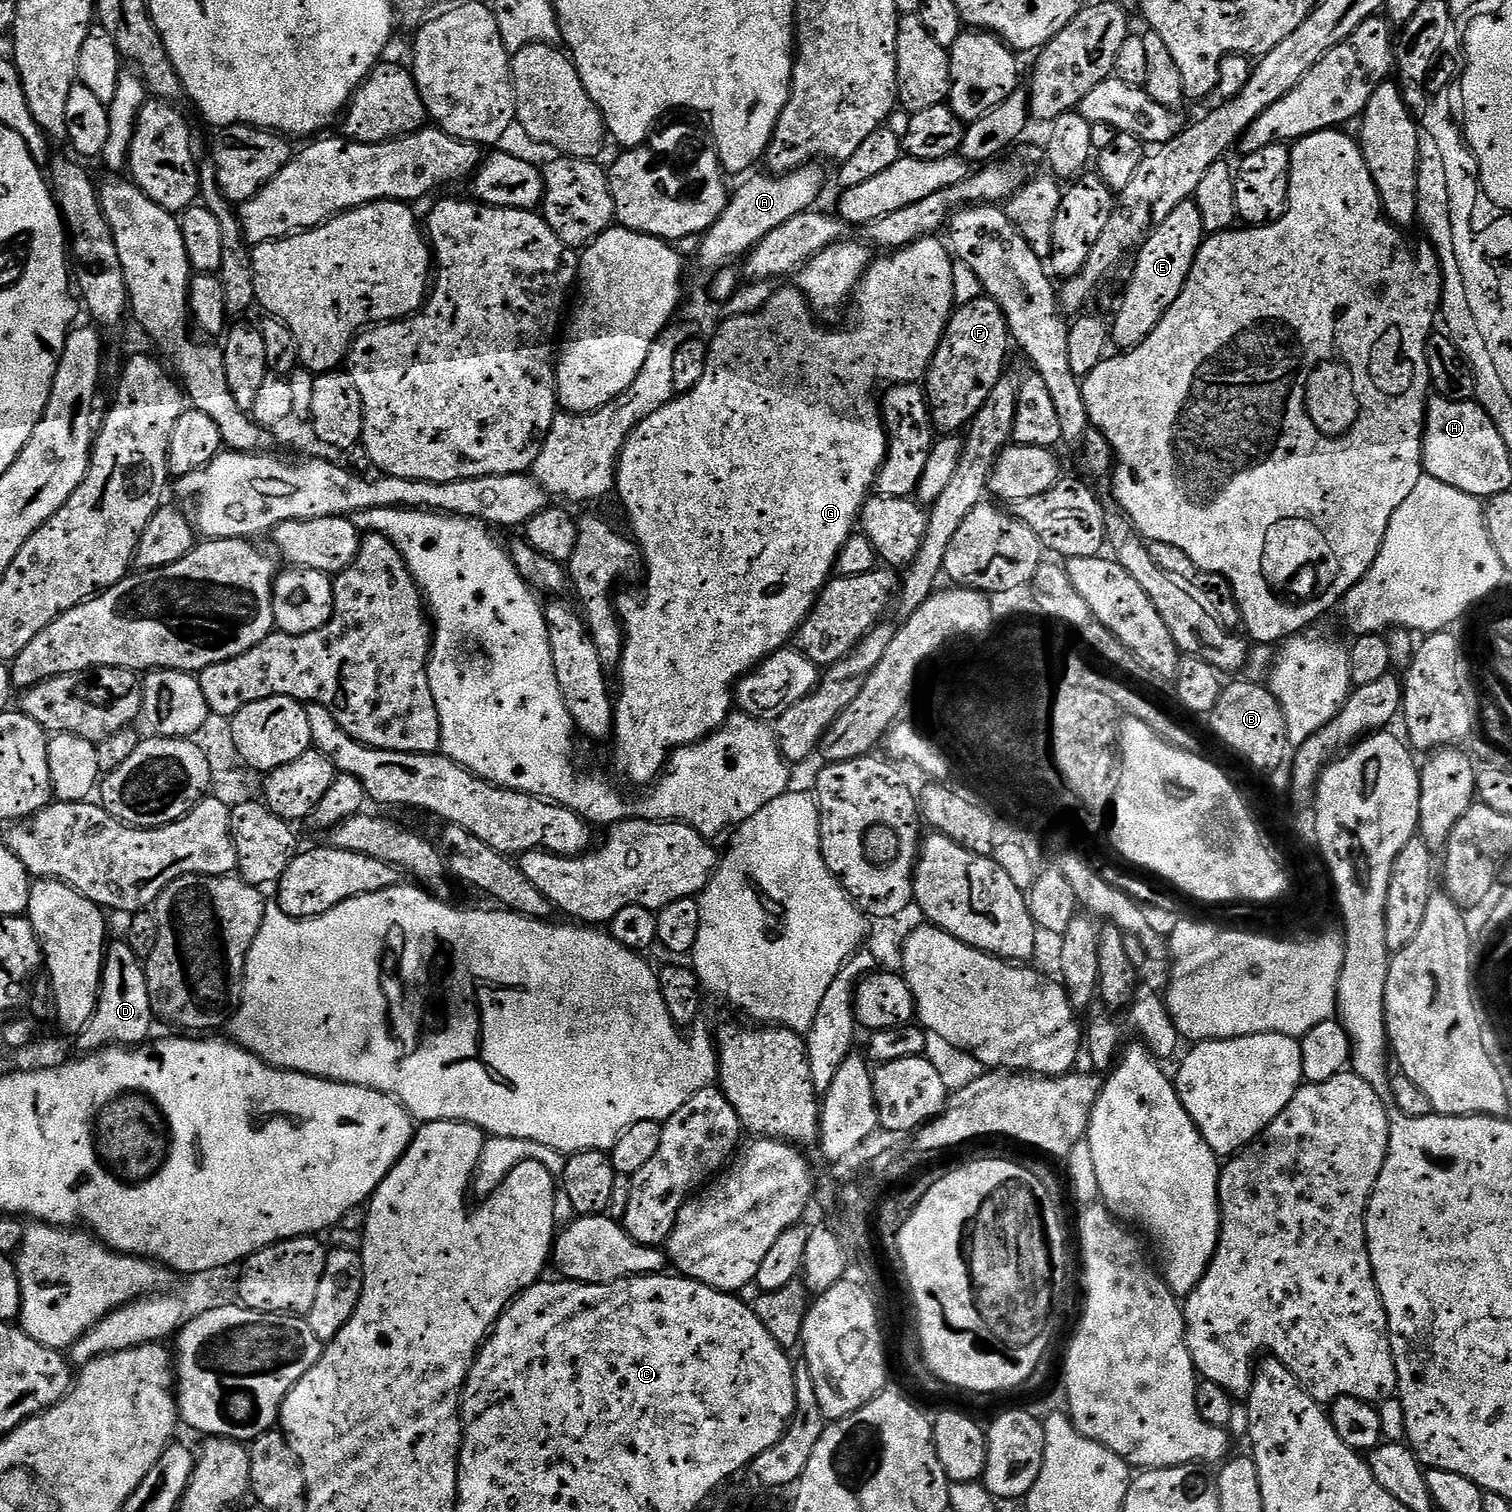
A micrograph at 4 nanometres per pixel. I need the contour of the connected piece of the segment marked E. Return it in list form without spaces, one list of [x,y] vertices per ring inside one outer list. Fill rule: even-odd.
[[[1195,199],[1183,200],[1153,227],[1146,243],[1135,253],[1136,273],[1132,276],[1132,285],[1124,296],[1124,305],[1116,321],[1113,319],[1110,324],[1110,340],[1115,347],[1116,344],[1120,347],[1117,349],[1136,348],[1146,342],[1146,338],[1150,338],[1154,326],[1158,326],[1170,306],[1178,302],[1194,266],[1194,258],[1205,239],[1202,210],[1196,205]]]

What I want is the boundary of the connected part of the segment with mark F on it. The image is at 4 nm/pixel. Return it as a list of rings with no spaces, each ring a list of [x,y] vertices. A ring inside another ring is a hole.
[[[981,298],[969,304],[960,304],[953,311],[948,322],[948,331],[940,344],[936,357],[932,359],[932,367],[926,373],[926,391],[928,394],[928,409],[932,412],[932,422],[935,431],[940,434],[956,434],[967,429],[973,418],[986,406],[986,398],[994,386],[1005,376],[1008,364],[1008,344],[1010,348],[1010,333],[1006,314],[996,300]]]

